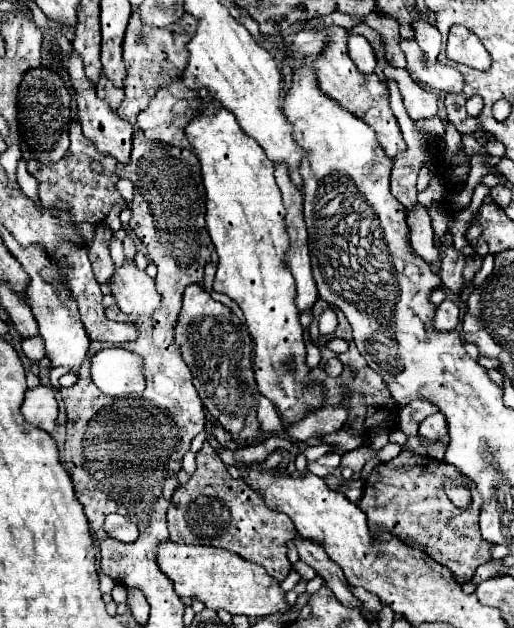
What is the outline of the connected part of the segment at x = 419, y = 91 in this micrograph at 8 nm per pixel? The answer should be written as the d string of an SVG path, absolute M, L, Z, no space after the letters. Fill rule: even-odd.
M385 67L385 79L395 79L399 83L399 91L403 95L405 109L411 119L423 119L423 117L435 117L439 113L439 99L433 91L423 89L411 79L409 69L397 69L397 67Z

